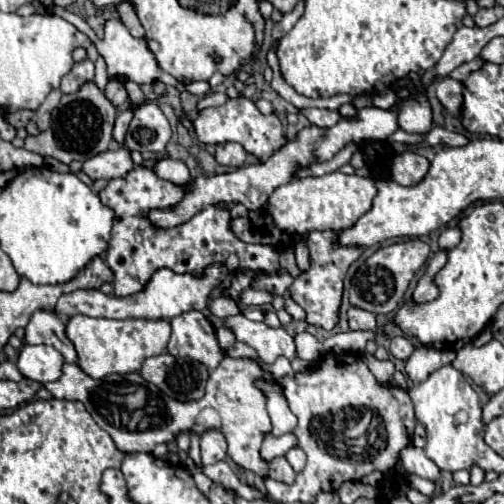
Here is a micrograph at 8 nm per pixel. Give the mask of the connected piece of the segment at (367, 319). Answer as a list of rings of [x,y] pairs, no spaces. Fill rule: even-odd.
[[[349,307],[347,315],[349,315],[349,329],[351,329],[351,331],[375,329],[375,315],[373,315],[373,313],[369,313],[369,311],[365,311],[365,309]]]

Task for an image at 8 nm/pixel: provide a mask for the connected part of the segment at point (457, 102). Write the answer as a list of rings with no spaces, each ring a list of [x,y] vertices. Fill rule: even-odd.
[[[445,77],[439,85],[437,85],[437,99],[441,101],[441,105],[453,115],[459,117],[461,115],[461,107],[463,107],[463,85],[457,83],[451,77]]]

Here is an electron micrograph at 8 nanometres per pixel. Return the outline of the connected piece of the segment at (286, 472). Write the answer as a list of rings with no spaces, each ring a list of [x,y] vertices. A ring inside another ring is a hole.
[[[275,457],[269,461],[269,473],[267,473],[271,479],[277,479],[277,481],[283,481],[283,483],[293,483],[295,481],[295,471],[293,467],[289,465],[289,461],[285,457]]]

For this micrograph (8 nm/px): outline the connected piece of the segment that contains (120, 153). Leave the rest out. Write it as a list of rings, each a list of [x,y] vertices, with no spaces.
[[[119,147],[115,151],[103,151],[83,163],[83,171],[95,181],[95,179],[115,179],[123,177],[133,169],[131,155],[125,147]]]

